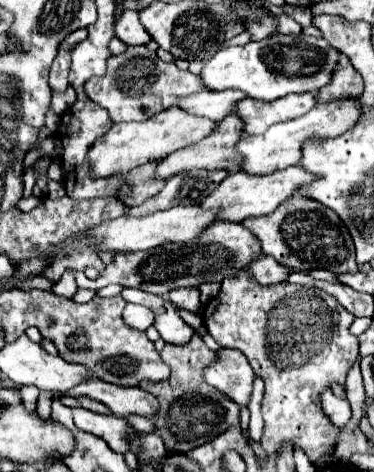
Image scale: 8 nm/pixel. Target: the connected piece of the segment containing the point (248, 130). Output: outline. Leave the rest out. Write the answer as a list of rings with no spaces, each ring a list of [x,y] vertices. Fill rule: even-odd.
[[[300,93],[300,95],[286,95],[276,101],[244,99],[236,105],[234,113],[244,123],[242,129],[244,135],[260,135],[274,123],[288,121],[308,113],[314,105],[316,105],[316,97],[312,93]]]

